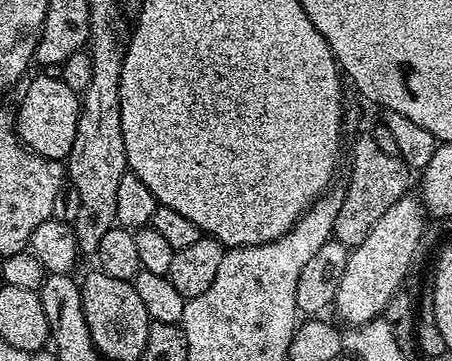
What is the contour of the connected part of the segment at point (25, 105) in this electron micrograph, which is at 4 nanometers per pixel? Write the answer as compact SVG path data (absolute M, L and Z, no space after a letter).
M41 72L38 78L28 79L29 87L21 98L21 111L16 111L17 135L22 144L31 152L44 158L68 159L71 144L75 140L75 132L81 115L81 100L79 95L59 76L53 78L49 72Z

